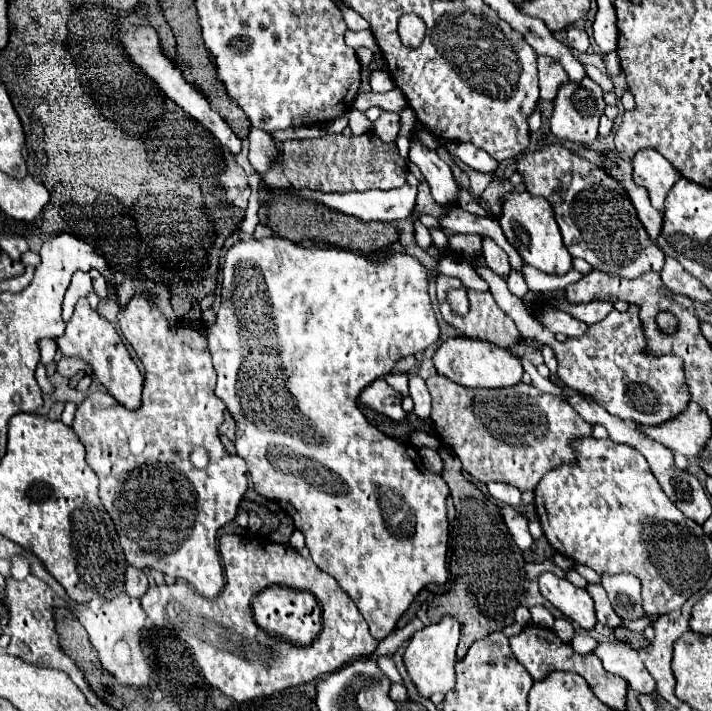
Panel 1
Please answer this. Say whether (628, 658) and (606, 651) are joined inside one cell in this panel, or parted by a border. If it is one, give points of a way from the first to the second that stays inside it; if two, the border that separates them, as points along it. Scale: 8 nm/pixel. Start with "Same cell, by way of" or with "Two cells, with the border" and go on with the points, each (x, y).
Same cell, by way of (618, 650)

